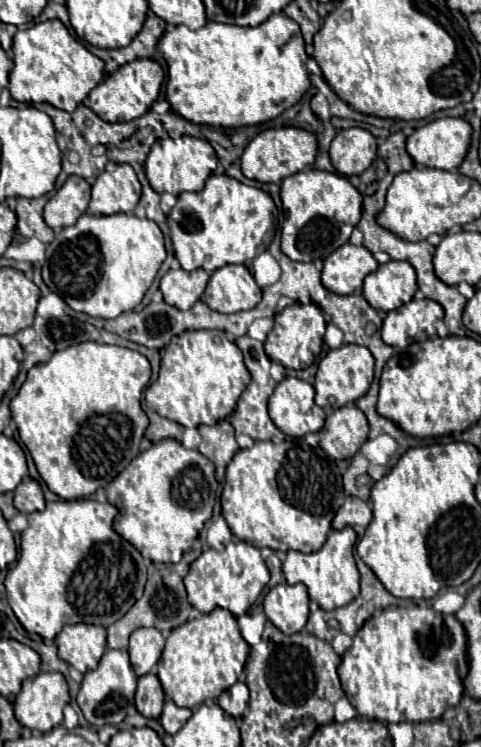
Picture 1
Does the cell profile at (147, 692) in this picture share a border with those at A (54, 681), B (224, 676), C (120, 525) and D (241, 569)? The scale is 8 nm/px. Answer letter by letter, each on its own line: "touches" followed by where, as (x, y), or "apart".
A: apart
B: touches (160, 683)
C: apart
D: apart

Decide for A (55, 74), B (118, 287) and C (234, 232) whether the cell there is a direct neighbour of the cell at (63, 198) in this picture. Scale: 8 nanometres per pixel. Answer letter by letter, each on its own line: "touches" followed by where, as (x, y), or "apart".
A: apart
B: touches (72, 224)
C: apart

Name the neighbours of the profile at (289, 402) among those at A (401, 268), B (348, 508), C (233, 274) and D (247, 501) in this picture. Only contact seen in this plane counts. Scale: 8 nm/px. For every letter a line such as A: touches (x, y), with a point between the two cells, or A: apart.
A: apart
B: apart
C: apart
D: touches (294, 437)

